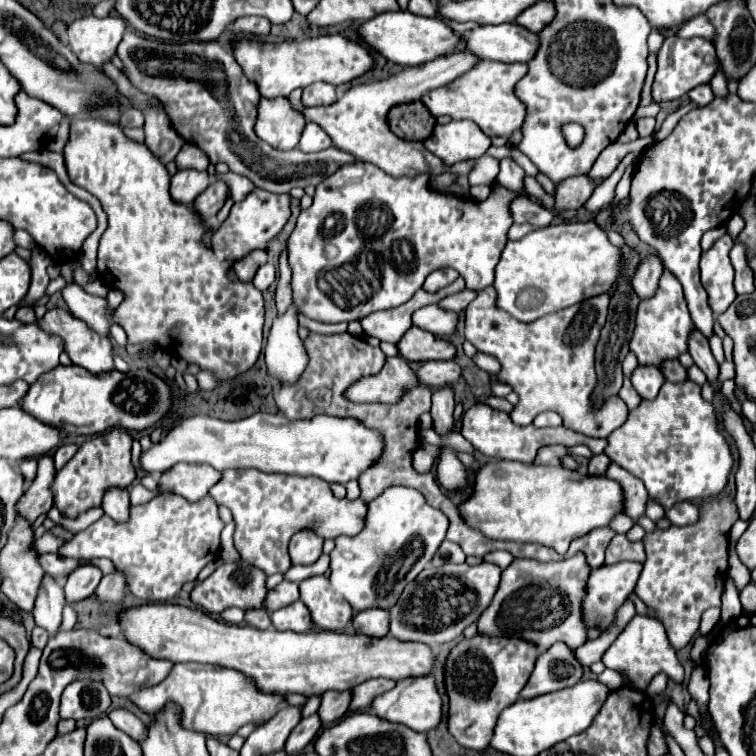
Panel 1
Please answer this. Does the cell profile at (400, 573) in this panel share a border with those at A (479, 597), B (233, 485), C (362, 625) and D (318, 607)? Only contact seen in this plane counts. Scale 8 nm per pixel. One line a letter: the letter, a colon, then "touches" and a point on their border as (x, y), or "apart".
A: touches (407, 584)
B: touches (360, 531)
C: touches (373, 607)
D: touches (342, 595)

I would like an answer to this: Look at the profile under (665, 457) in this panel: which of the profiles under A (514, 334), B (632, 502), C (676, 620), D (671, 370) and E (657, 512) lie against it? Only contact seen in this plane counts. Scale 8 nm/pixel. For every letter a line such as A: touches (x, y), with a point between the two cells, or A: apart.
A: touches (619, 426)
B: touches (632, 474)
C: touches (707, 497)
D: touches (675, 382)
E: touches (658, 501)

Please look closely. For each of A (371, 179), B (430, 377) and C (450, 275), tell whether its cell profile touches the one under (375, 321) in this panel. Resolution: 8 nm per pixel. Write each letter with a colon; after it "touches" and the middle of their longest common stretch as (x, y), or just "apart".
A: touches (392, 307)
B: apart
C: touches (441, 288)

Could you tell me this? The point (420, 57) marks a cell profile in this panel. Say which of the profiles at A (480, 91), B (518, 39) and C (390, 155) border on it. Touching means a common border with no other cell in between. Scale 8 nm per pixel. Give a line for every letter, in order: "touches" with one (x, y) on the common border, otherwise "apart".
A: apart
B: touches (461, 43)
C: touches (432, 59)

